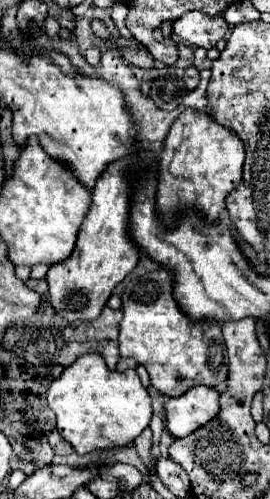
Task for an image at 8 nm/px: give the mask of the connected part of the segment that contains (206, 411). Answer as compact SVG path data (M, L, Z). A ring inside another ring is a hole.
M197 385L177 399L165 399L165 421L173 437L185 437L217 415L217 391Z

